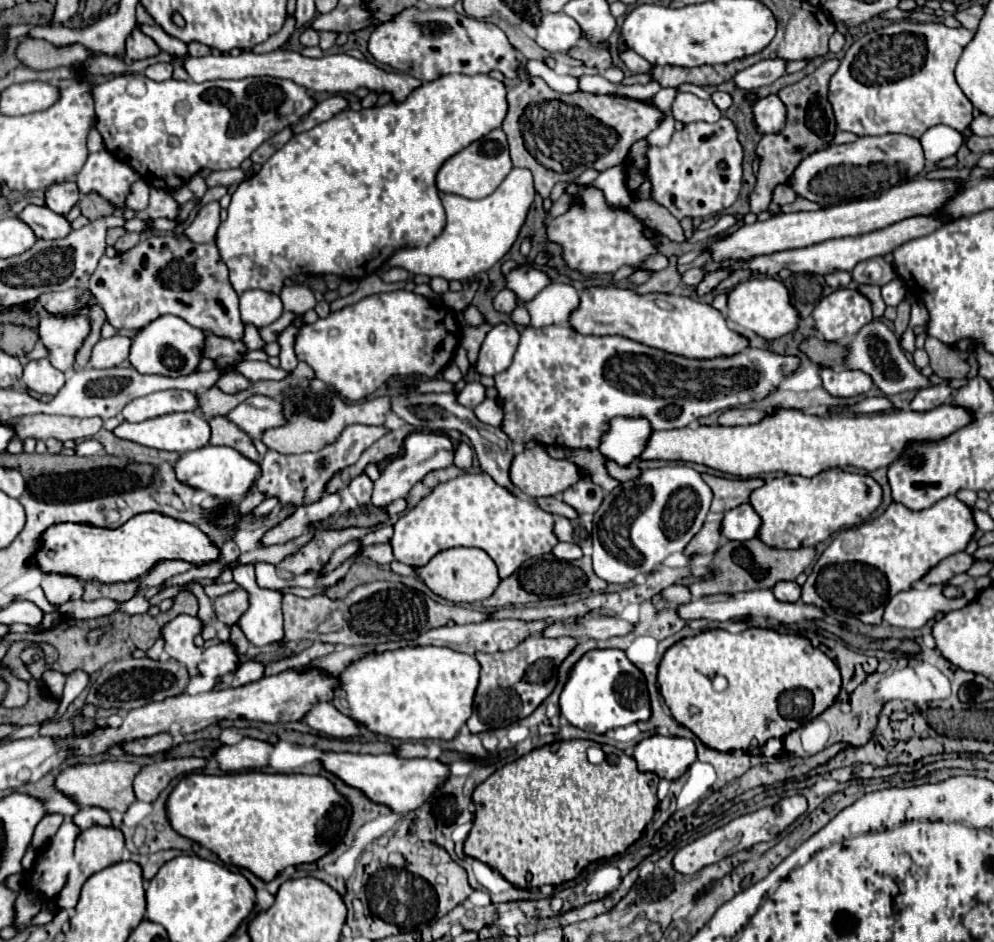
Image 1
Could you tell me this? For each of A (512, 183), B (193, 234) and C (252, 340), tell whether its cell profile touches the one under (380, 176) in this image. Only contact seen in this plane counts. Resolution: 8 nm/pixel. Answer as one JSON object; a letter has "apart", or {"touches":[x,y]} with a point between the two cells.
{"A":{"touches":[433,239]},"B":{"touches":[216,231]},"C":"apart"}

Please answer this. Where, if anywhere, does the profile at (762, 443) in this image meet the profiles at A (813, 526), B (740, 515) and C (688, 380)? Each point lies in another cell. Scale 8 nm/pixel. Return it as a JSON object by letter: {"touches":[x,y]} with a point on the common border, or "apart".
{"A":{"touches":[816,474]},"B":"apart","C":{"touches":[673,428]}}

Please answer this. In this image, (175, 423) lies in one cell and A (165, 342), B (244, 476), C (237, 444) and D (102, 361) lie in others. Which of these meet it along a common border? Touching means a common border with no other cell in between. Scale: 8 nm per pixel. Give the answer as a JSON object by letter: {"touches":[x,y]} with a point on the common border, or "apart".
{"A":"apart","B":{"touches":[194,449]},"C":{"touches":[210,430]},"D":"apart"}

